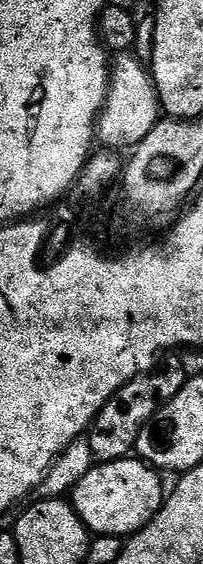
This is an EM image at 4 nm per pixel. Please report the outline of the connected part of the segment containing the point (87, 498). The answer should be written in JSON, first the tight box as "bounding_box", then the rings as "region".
{"bounding_box":[68,459,164,539],"region":[[[141,459],[103,461],[74,486],[68,500],[91,534],[129,539],[141,531],[162,510],[164,488],[159,470]]]}

